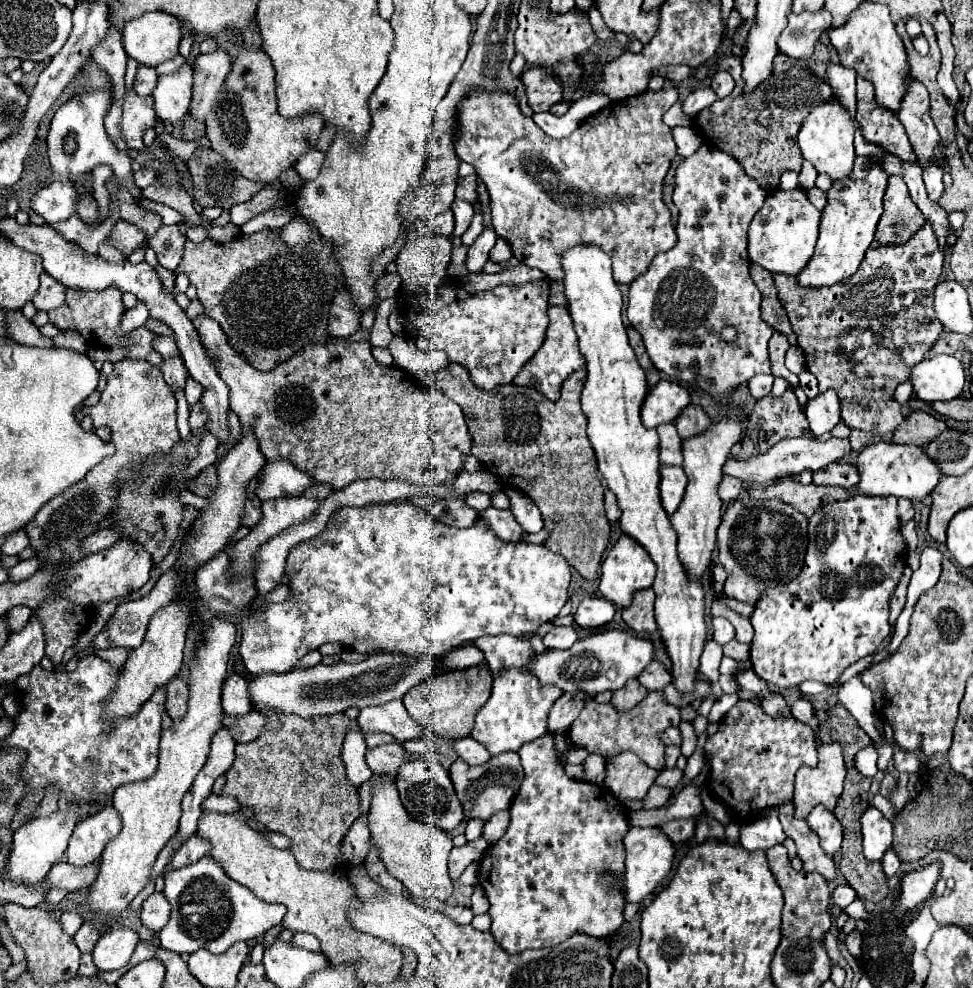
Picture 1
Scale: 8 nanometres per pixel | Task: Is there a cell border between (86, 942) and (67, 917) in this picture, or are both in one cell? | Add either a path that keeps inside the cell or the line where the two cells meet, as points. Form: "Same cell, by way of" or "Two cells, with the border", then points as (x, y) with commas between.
Two cells, with the border (73, 937), (76, 935), (76, 932), (78, 932), (78, 930), (82, 927), (82, 924), (84, 924), (85, 922)

